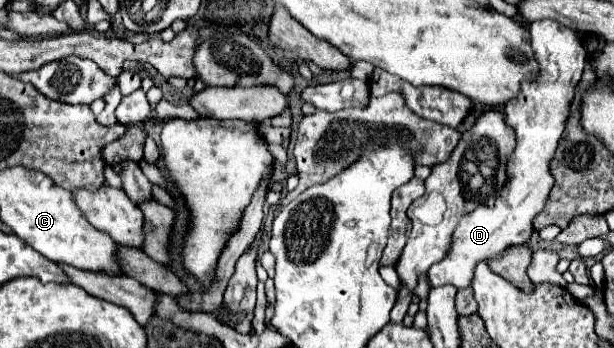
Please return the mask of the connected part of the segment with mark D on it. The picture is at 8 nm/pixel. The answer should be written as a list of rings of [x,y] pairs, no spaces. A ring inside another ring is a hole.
[[[542,19],[530,23],[530,35],[532,49],[540,65],[540,75],[524,81],[518,99],[504,107],[506,121],[516,133],[516,149],[508,161],[506,185],[496,197],[494,207],[476,207],[474,213],[468,213],[464,219],[460,219],[460,225],[452,237],[448,259],[432,265],[428,271],[432,285],[452,283],[458,289],[468,287],[472,281],[472,269],[478,261],[498,257],[510,245],[528,243],[532,233],[532,219],[544,207],[544,201],[554,185],[548,163],[554,157],[556,145],[564,133],[570,101],[574,99],[574,89],[582,77],[586,51],[578,33],[570,27],[562,27],[558,21]]]

